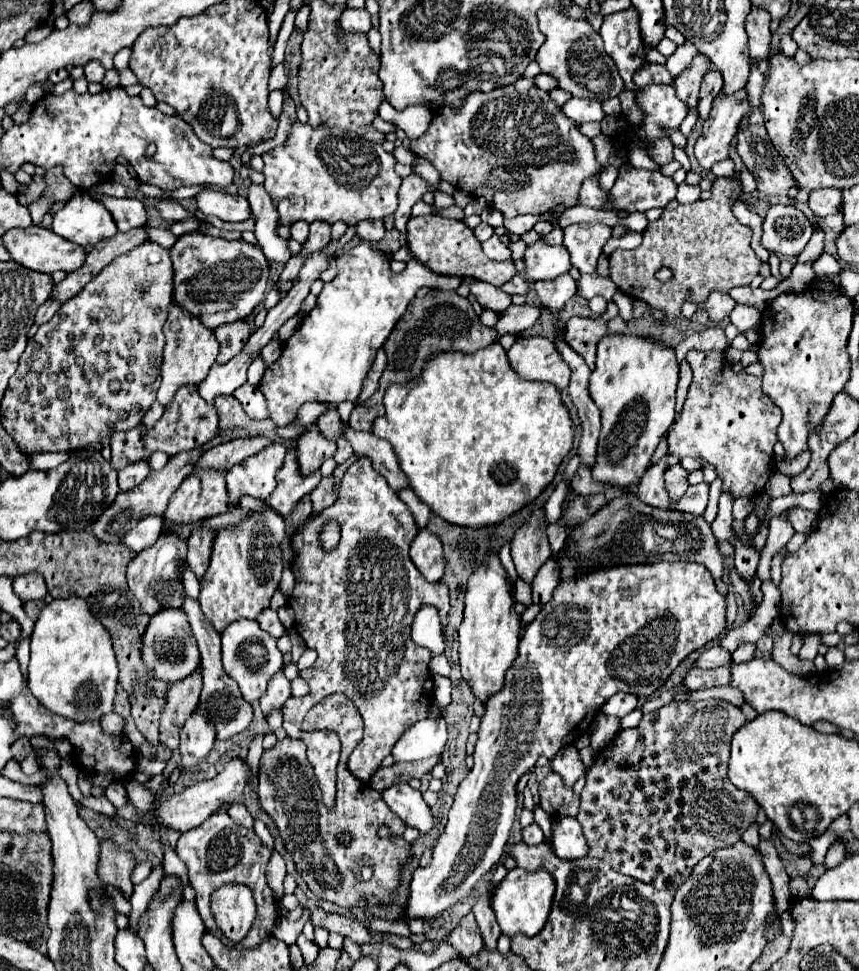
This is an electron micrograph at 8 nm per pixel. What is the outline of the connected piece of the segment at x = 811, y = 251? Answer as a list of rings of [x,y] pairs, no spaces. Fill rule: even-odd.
[[[817,223],[817,225],[815,225],[813,239],[807,243],[805,251],[797,257],[797,261],[799,261],[799,263],[807,263],[807,261],[815,261],[815,259],[819,259],[819,255],[823,253],[823,237],[825,237],[825,233],[823,233],[823,229],[821,229],[819,223]]]

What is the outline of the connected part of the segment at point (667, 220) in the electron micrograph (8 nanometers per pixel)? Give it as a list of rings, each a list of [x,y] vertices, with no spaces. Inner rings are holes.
[[[715,179],[707,201],[699,199],[691,205],[679,205],[673,211],[665,209],[661,219],[647,225],[643,243],[637,249],[615,249],[609,255],[611,281],[621,293],[663,309],[667,319],[681,317],[681,305],[685,303],[687,291],[691,293],[689,301],[703,307],[709,293],[715,289],[729,293],[733,287],[749,285],[759,273],[761,261],[751,249],[751,229],[741,225],[731,213],[731,203],[739,199],[739,195],[733,179]],[[661,267],[673,271],[671,281],[663,283],[655,277]]]

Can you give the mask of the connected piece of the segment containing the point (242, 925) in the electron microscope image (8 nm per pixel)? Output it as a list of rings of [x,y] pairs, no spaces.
[[[223,885],[211,897],[219,929],[227,939],[243,939],[255,919],[255,901],[251,889],[245,885]]]

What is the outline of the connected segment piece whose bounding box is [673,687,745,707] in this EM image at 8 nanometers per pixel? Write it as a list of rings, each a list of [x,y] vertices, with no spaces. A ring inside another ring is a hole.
[[[713,687],[713,689],[701,689],[690,694],[677,694],[674,696],[674,701],[692,701],[697,702],[707,699],[723,699],[727,703],[733,703],[737,707],[741,707],[745,703],[743,693],[735,687]]]

